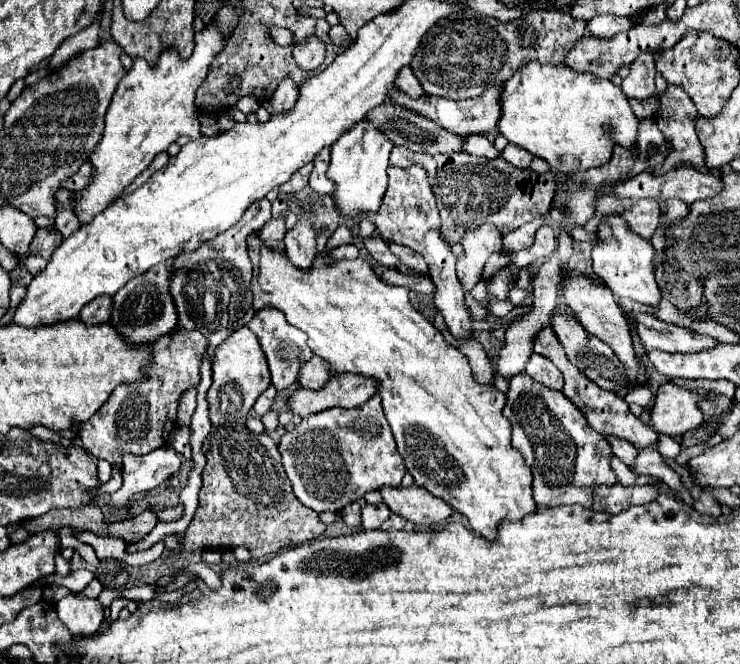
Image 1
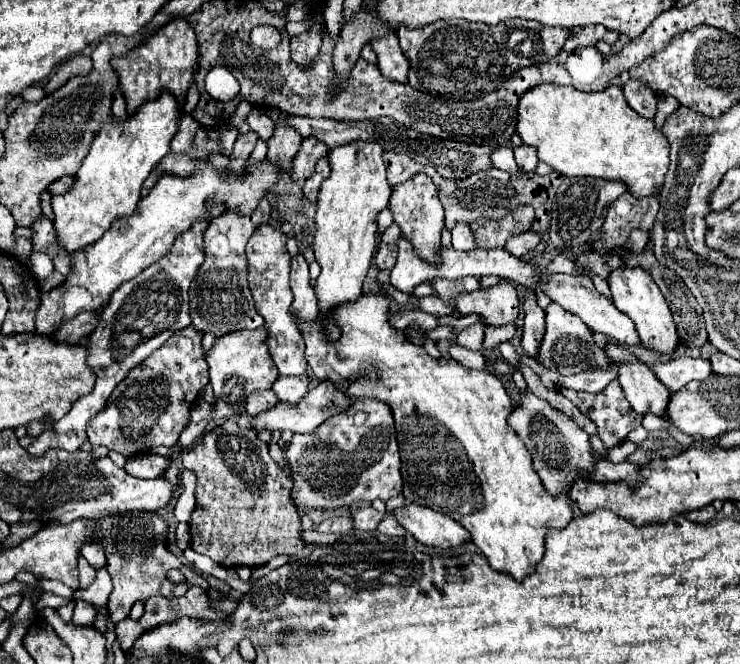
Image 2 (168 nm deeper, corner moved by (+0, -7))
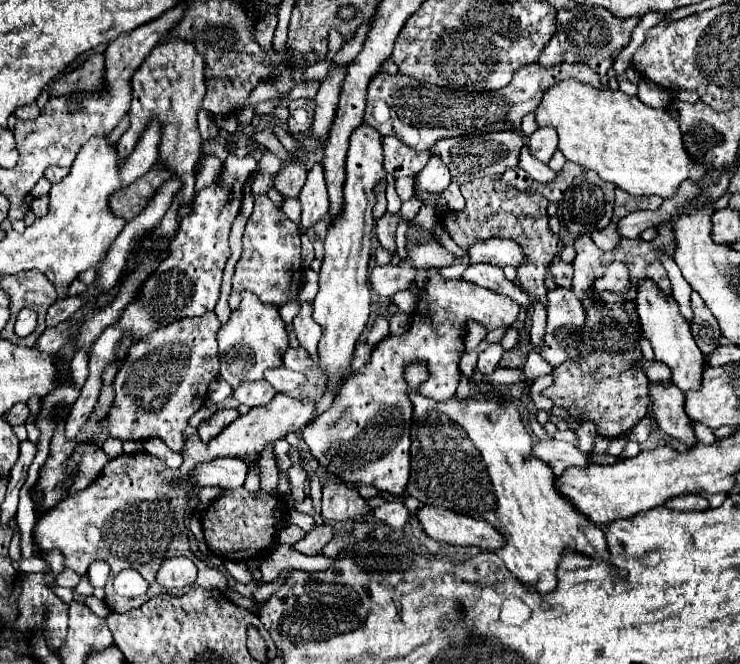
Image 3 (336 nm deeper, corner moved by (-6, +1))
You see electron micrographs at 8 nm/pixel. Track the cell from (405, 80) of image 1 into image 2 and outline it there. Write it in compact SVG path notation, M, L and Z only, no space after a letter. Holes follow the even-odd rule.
M391 30L391 34L373 40L373 50L379 56L379 72L383 78L387 80L395 80L399 84L407 84L407 70L409 70L409 62L403 56L399 44L397 44L397 36L395 30Z

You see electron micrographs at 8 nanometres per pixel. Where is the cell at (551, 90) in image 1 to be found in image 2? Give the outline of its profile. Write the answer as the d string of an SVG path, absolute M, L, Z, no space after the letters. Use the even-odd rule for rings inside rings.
M537 84L531 92L519 98L517 134L525 146L533 146L541 162L549 164L563 176L593 176L603 180L623 180L633 196L651 196L663 184L669 166L669 142L655 128L653 120L639 116L623 98L619 86L609 86L603 92L581 92L571 86Z

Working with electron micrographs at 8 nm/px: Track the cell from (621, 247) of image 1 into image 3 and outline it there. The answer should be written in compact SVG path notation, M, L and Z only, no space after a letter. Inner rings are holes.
M645 280L637 292L637 314L641 318L643 334L653 346L655 360L667 364L671 370L671 384L675 384L679 390L697 390L701 386L701 378L703 378L705 356L697 348L689 324L679 314L677 302L673 298L667 298L665 294L661 294L661 290L657 286L653 286L653 284L649 284L649 280Z

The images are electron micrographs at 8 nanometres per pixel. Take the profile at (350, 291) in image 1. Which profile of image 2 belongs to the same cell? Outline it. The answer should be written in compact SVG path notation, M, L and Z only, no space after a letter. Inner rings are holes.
M363 292L355 304L343 304L343 308L331 312L331 320L341 328L341 338L335 342L327 340L323 320L301 322L301 334L309 350L305 352L309 368L319 380L327 380L337 388L349 384L343 388L347 396L369 396L389 404L401 454L405 502L451 516L471 534L471 542L485 554L493 570L523 580L543 558L543 538L547 530L563 528L573 518L571 500L567 500L567 496L553 498L545 492L531 466L531 454L507 426L513 404L507 398L501 378L487 370L469 370L449 356L429 356L423 344L411 342L403 330L393 328L389 316L389 298L383 292Z

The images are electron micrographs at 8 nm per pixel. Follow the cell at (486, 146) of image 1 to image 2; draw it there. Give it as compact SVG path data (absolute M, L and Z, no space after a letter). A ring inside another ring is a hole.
M495 148L491 152L491 164L495 168L501 168L509 174L519 174L519 166L515 164L515 158L513 158L513 150L511 148Z

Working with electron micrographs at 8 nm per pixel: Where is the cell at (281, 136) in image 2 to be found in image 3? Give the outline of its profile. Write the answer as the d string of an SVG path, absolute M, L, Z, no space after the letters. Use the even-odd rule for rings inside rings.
M295 156L293 162L283 162L283 170L279 174L275 174L273 186L283 196L283 200L287 200L287 198L299 196L305 180L307 180L305 162L301 156Z

